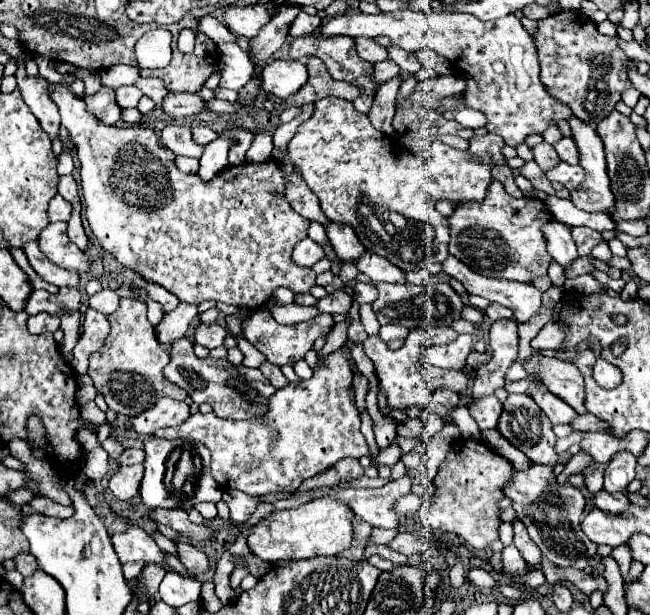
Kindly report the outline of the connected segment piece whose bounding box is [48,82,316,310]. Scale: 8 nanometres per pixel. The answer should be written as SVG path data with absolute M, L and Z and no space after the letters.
M48 82L48 92L50 92L50 98L56 100L56 106L58 106L60 116L62 116L62 126L70 132L72 142L74 142L76 152L78 152L78 158L80 158L80 180L82 180L82 194L84 194L84 202L86 202L88 224L90 224L94 236L98 238L100 246L106 252L110 252L122 266L138 272L148 282L164 286L166 290L176 294L178 300L188 302L188 304L196 304L196 306L200 302L204 302L204 300L216 300L216 302L226 302L226 304L232 304L232 306L238 306L238 308L256 310L256 308L262 308L268 302L270 294L278 286L286 286L294 294L308 294L310 292L312 284L316 282L316 272L312 268L302 268L302 266L292 262L292 248L294 248L296 242L300 242L302 238L308 236L310 220L300 216L290 206L290 202L286 200L286 174L284 174L280 162L268 160L268 162L260 162L260 164L242 162L238 166L226 166L212 180L204 182L198 174L184 174L184 172L180 172L176 168L176 162L174 162L176 154L160 144L160 138L158 138L158 134L154 130L142 128L142 126L120 126L118 128L118 126L108 126L102 120L96 120L96 116L92 116L92 112L88 112L84 100L78 98L68 86L60 86L60 84Z

